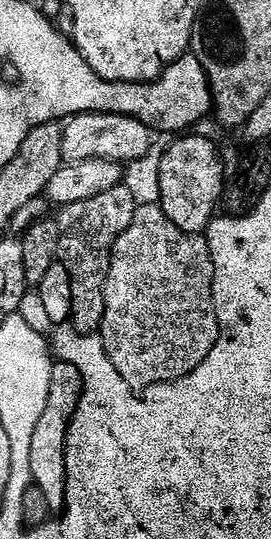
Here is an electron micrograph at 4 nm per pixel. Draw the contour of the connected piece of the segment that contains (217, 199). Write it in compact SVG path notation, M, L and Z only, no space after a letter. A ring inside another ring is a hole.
M192 134L173 140L178 142L171 143L166 148L165 155L159 158L157 192L161 210L171 220L171 224L188 234L201 234L208 231L209 223L218 213L227 177L225 178L225 166L221 163L221 154L217 151L216 144L209 138Z

